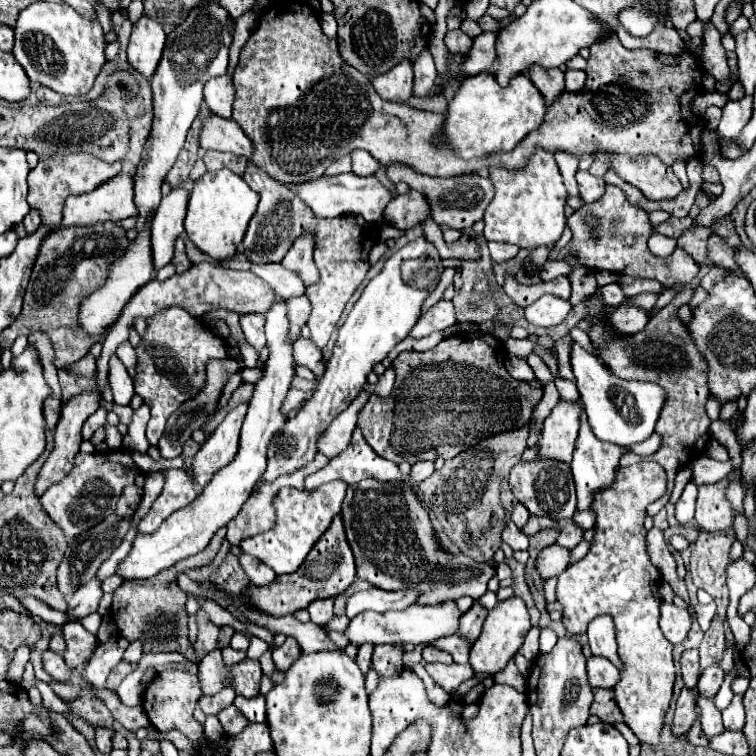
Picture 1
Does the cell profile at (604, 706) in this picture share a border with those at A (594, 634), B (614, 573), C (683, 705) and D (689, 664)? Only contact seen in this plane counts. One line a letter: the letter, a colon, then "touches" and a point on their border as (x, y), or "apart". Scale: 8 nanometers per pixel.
A: apart
B: touches (618, 705)
C: apart
D: apart

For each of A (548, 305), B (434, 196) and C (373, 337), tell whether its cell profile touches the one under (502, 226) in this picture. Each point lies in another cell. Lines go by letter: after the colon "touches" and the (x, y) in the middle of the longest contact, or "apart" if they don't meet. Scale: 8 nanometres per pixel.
A: apart
B: touches (493, 196)
C: apart

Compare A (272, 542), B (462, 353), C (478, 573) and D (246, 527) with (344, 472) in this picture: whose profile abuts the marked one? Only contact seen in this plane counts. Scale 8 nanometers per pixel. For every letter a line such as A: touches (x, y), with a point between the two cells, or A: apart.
A: touches (326, 483)
B: touches (373, 449)
C: touches (379, 481)
D: touches (314, 473)

